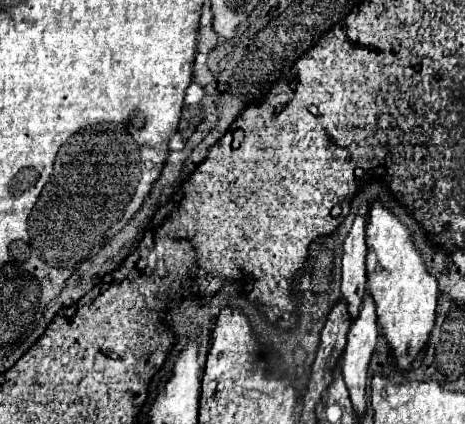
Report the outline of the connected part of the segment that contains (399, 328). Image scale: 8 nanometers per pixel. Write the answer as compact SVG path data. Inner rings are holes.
M375 202L367 222L367 292L375 302L377 324L399 368L407 368L427 344L435 324L437 280L425 270L409 230L383 204Z

